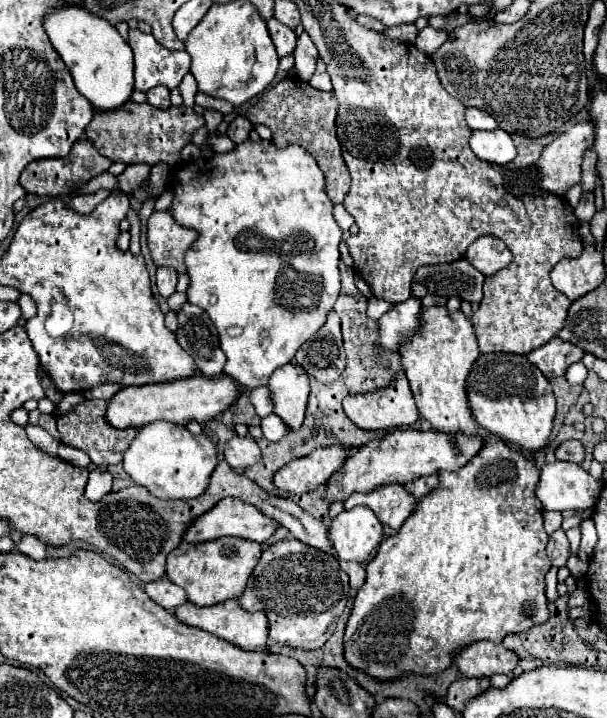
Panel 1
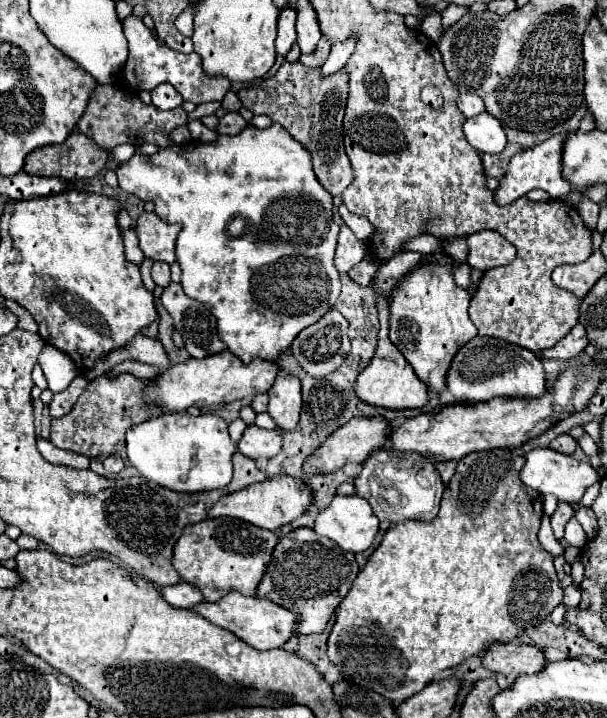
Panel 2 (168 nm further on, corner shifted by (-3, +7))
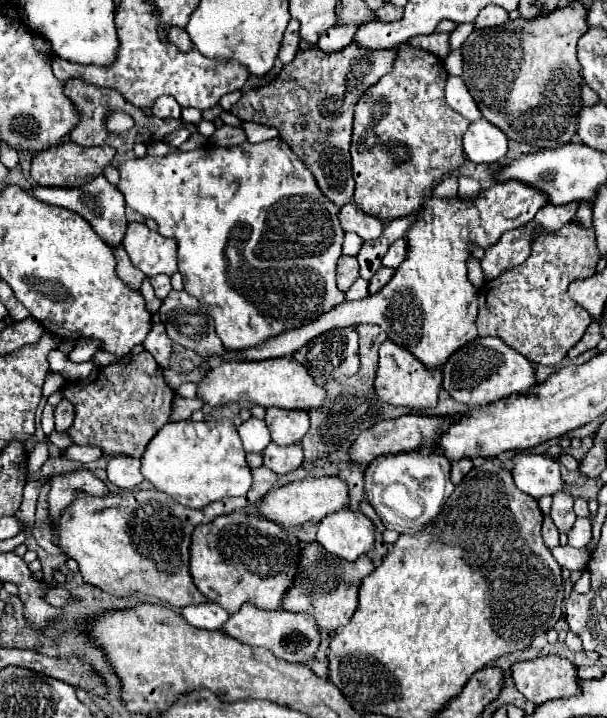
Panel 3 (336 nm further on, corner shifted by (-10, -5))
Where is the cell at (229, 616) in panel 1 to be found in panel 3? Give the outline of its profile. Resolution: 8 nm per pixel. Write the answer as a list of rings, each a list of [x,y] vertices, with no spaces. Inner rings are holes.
[[[244,604],[240,612],[232,614],[228,622],[224,624],[224,632],[230,630],[230,636],[236,640],[248,644],[248,646],[262,646],[268,648],[276,658],[288,660],[288,662],[308,662],[314,658],[318,646],[320,646],[320,628],[316,620],[308,614],[294,614],[286,610],[260,610],[254,604]]]

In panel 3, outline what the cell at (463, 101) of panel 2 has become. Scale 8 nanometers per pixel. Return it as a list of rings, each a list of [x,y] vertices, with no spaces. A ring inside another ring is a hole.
[[[448,76],[448,80],[446,80],[446,102],[452,110],[460,112],[470,122],[482,118],[482,114],[480,114],[478,106],[474,104],[466,84],[458,76]]]

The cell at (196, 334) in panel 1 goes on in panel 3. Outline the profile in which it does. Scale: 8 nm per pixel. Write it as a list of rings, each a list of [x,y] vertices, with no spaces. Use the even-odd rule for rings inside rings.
[[[172,290],[168,296],[166,296],[166,300],[162,302],[162,306],[160,306],[160,322],[166,326],[166,332],[168,332],[168,336],[172,338],[172,342],[176,342],[176,344],[180,344],[180,346],[184,346],[184,348],[192,348],[194,352],[198,352],[200,356],[216,356],[216,354],[222,354],[222,350],[224,350],[224,346],[222,346],[222,342],[220,342],[220,338],[216,336],[216,332],[214,332],[214,322],[212,322],[212,316],[206,312],[206,308],[194,298],[194,296],[190,296],[188,292],[184,292],[184,290],[180,290],[180,292],[176,292],[176,290]]]

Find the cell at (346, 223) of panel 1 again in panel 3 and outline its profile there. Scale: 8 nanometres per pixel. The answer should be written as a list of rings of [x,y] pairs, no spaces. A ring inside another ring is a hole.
[[[348,202],[340,210],[340,224],[344,232],[355,232],[364,241],[375,240],[383,232],[382,223],[368,214],[362,214],[360,208],[356,208],[354,202]]]

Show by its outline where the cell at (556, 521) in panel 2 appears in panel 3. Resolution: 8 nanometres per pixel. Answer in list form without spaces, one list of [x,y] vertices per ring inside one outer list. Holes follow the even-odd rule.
[[[558,492],[558,496],[554,496],[554,500],[552,500],[550,518],[554,520],[554,524],[560,532],[568,532],[568,528],[572,528],[572,524],[576,520],[572,504],[574,504],[574,498],[568,492]]]

